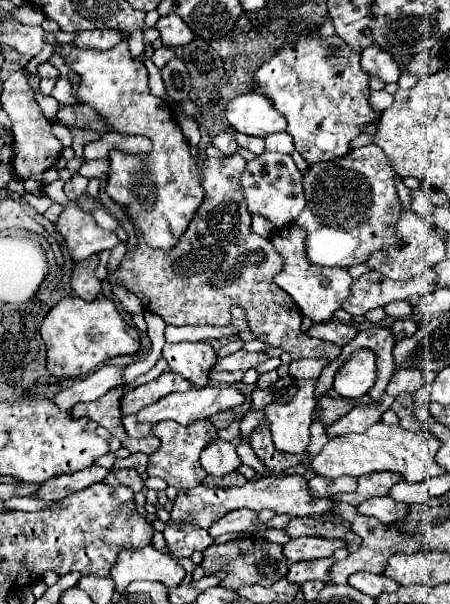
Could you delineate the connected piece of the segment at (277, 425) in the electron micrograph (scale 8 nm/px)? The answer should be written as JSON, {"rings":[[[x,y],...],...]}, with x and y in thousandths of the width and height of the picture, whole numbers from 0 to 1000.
{"rings":[[[658,631],[667,641],[658,657],[644,667],[600,667],[587,684],[600,697],[604,730],[613,733],[613,743],[627,743],[631,750],[676,750],[689,733],[689,687],[702,671],[698,664],[698,637],[693,631]]]}

